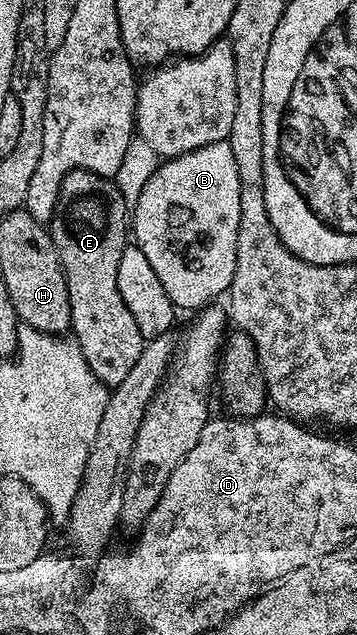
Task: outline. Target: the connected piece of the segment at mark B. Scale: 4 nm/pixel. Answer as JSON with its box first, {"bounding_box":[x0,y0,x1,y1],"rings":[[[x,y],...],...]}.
{"bounding_box":[131,140,239,310],"rings":[[[220,140],[158,163],[143,194],[131,206],[131,236],[137,239],[135,247],[147,254],[174,309],[200,310],[212,305],[216,296],[224,297],[235,278],[235,244],[239,242],[239,166],[235,166],[229,141]]]}

